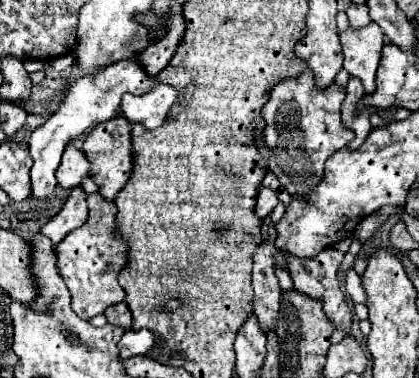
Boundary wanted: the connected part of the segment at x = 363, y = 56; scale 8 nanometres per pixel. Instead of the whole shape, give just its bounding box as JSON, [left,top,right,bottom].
[340,22,384,92]

